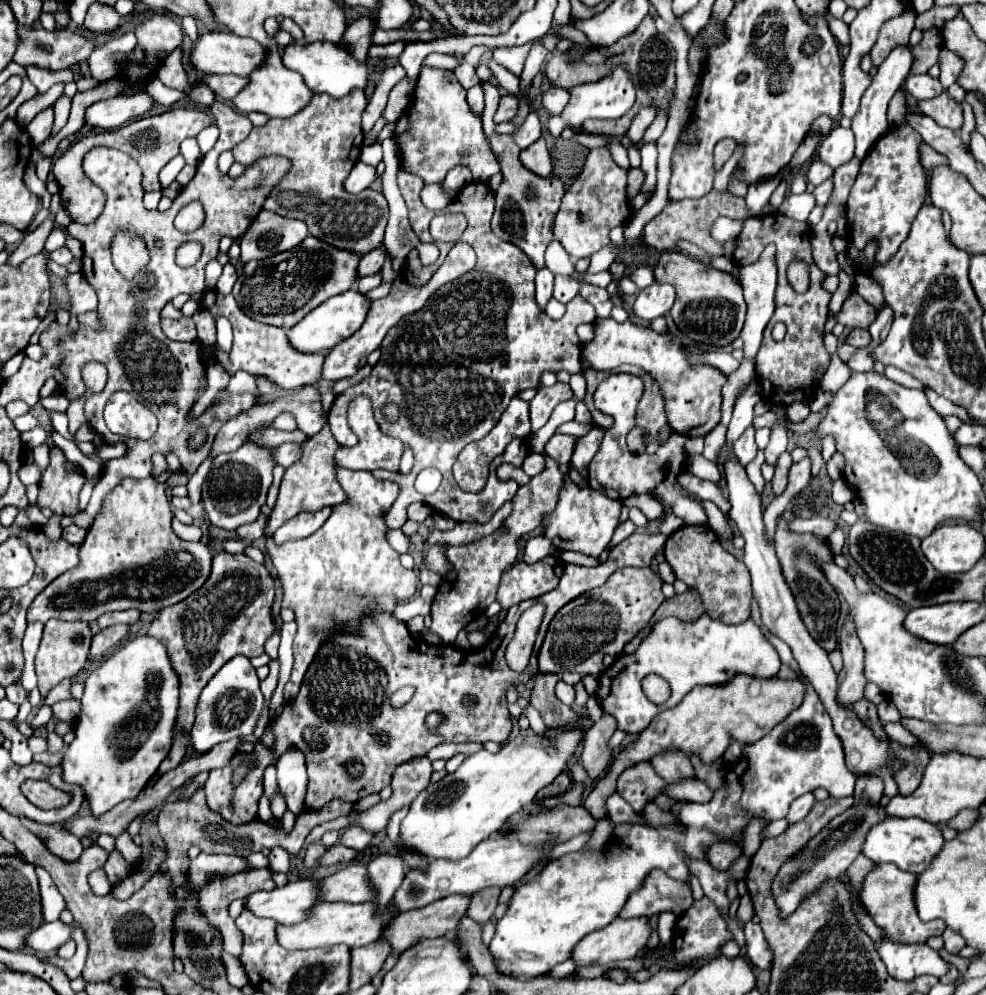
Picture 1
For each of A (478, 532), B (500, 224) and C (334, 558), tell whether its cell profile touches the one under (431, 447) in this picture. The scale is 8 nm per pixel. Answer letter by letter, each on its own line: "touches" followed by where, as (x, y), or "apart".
A: touches (486, 522)
B: touches (508, 241)
C: touches (394, 502)

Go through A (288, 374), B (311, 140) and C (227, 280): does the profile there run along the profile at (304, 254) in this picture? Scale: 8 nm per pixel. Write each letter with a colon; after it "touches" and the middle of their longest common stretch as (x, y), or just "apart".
A: touches (255, 319)
B: touches (334, 245)
C: touches (235, 281)

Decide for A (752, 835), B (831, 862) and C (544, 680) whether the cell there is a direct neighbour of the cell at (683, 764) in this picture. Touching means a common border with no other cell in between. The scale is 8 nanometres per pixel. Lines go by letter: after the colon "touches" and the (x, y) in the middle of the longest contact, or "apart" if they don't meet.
A: apart
B: apart
C: apart

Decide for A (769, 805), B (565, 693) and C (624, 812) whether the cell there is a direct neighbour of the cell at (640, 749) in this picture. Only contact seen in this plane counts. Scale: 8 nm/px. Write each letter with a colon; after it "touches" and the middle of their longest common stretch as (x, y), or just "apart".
A: touches (786, 716)
B: apart
C: touches (605, 803)

